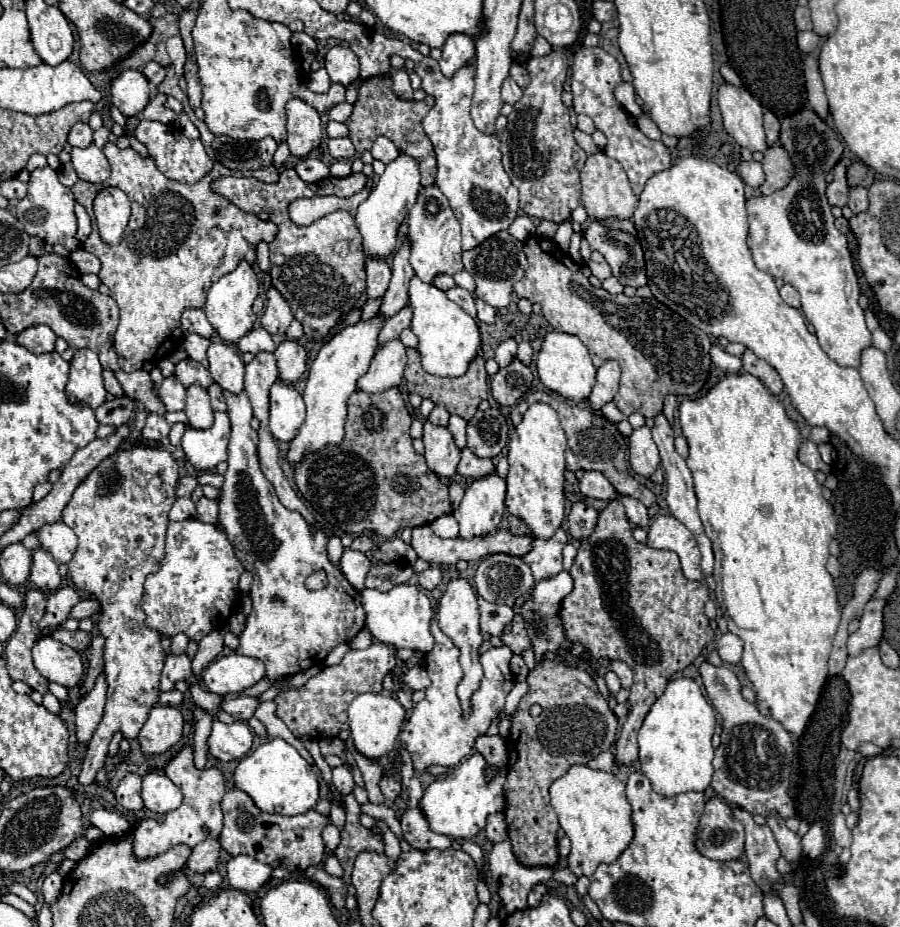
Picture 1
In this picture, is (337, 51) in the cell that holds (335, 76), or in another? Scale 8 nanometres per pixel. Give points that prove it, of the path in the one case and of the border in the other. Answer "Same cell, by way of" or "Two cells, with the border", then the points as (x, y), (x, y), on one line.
Same cell, by way of (344, 65)

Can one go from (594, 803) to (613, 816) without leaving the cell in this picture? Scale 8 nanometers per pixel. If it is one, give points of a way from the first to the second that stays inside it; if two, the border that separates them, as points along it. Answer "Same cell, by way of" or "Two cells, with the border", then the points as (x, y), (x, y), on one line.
Same cell, by way of (611, 818)

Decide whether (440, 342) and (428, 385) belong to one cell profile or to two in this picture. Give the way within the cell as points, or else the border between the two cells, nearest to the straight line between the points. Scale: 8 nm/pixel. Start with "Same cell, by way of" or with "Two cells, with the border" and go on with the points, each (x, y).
Two cells, with the border (417, 349), (420, 353), (422, 366), (426, 372), (434, 376), (452, 378), (463, 376), (468, 371), (470, 362), (481, 353)

